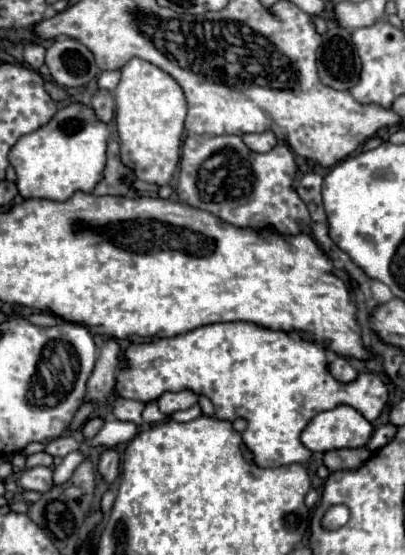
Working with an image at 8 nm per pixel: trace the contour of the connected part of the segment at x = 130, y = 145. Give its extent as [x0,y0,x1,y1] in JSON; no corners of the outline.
[113,57,187,185]

